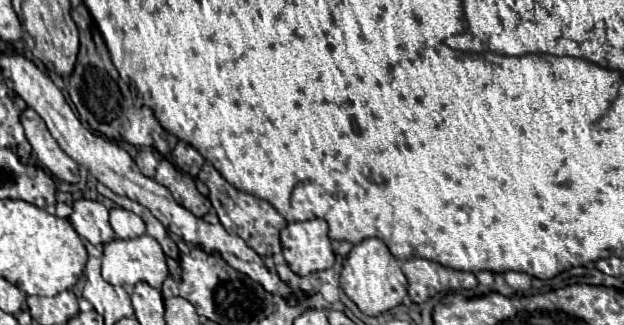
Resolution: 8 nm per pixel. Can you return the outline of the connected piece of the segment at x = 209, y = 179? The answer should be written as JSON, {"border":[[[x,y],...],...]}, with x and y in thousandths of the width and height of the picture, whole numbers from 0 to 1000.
{"border":[[[333,498],[321,517],[317,548],[333,572],[333,585],[337,585],[337,622],[346,640],[346,658],[349,658],[349,671],[353,671],[353,683],[356,683],[356,695],[359,695],[359,708],[365,720],[385,726],[417,788],[439,788],[439,782],[446,782],[452,769],[452,757],[449,757],[449,708],[462,683],[426,615],[378,585]]]}

